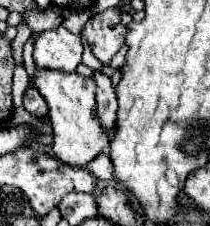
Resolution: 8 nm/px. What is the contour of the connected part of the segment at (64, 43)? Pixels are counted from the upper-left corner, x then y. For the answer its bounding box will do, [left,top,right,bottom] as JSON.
[34,27,82,73]

